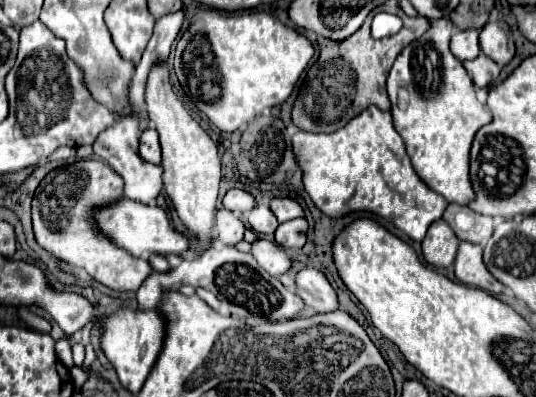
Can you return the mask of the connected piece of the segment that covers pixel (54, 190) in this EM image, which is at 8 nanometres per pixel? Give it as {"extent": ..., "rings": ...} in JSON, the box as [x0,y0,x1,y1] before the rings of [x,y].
{"extent":[33,160,153,292],"rings":[[[79,160],[51,170],[33,196],[33,232],[41,248],[55,258],[85,270],[91,278],[115,292],[135,292],[153,272],[151,264],[113,244],[93,222],[93,212],[123,198],[123,178],[105,162]]]}

